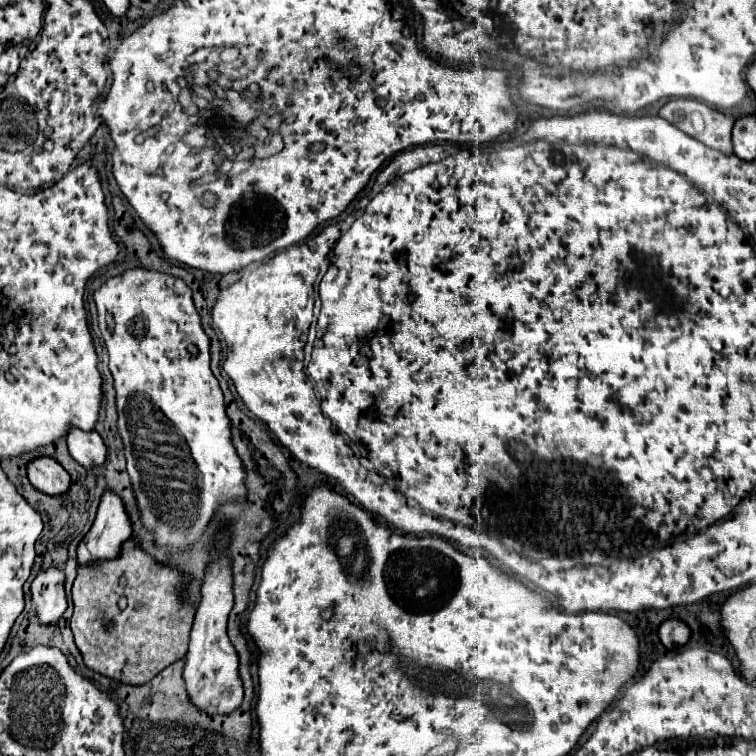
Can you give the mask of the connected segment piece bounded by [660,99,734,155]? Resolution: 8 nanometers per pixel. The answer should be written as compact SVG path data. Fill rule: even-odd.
M672 99L660 109L660 117L682 129L686 135L696 137L704 145L726 155L732 153L730 133L734 119L730 115L694 99Z

